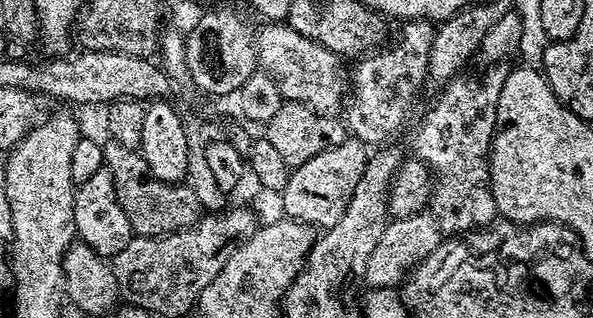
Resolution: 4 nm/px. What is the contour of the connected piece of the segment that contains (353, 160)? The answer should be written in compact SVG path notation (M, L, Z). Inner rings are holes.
M355 137L345 138L342 145L323 151L318 157L312 157L302 166L295 168L288 176L288 184L284 186L283 214L295 219L297 223L307 223L313 229L327 229L346 213L346 205L350 205L350 197L354 197L354 189L358 189L358 181L362 181L364 166L370 158L365 144Z

